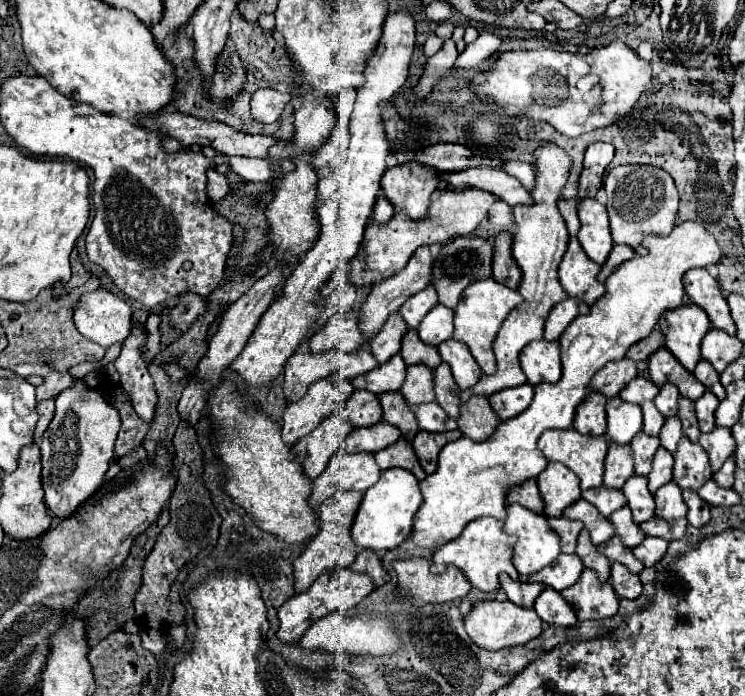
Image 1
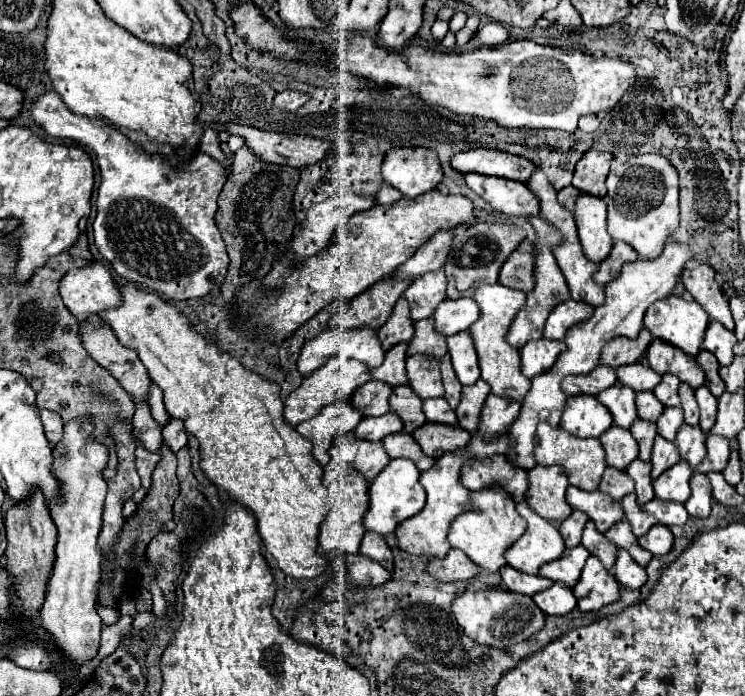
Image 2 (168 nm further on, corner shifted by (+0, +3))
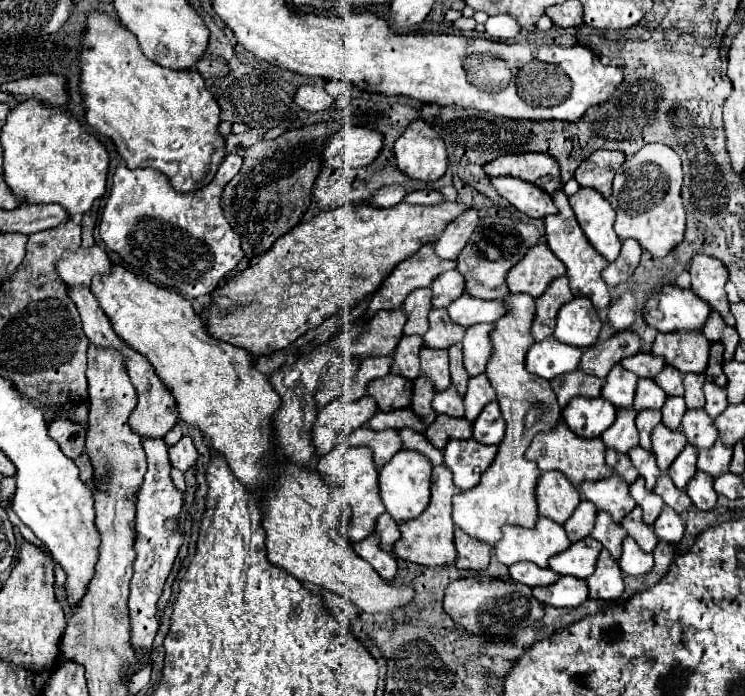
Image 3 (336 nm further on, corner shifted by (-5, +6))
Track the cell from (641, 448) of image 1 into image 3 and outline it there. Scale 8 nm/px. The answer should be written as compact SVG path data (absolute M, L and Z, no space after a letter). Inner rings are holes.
M641 410L637 416L637 430L641 438L641 446L651 450L651 432L661 422L661 410Z

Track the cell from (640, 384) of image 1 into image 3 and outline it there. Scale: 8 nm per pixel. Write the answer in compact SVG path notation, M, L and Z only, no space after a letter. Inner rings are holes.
M639 352L635 356L629 356L629 358L623 358L621 366L625 370L631 370L635 372L637 376L641 378L655 378L663 366L665 366L665 360L661 356L653 356L649 352Z

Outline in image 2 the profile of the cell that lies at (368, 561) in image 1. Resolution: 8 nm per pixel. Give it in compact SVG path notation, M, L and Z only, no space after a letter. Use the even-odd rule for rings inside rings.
M372 531L364 533L364 539L360 543L360 555L368 557L372 561L378 561L382 567L392 571L392 553L382 535L376 535Z

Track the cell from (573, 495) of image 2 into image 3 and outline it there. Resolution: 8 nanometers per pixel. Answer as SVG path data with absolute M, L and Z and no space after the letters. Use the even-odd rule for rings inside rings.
M617 474L599 482L583 482L579 486L579 492L599 510L607 510L615 522L621 522L623 516L627 516L635 508L635 500L629 494L629 486Z

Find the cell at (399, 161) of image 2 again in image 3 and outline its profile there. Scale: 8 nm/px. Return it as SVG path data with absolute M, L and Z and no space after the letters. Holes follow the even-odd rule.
M411 122L395 142L397 166L403 174L423 182L439 180L447 170L447 152L439 132L423 122Z

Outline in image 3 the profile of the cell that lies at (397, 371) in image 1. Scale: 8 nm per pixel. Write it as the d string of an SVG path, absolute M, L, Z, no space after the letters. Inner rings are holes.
M403 336L395 354L391 372L415 380L419 376L419 350L423 348L423 336Z

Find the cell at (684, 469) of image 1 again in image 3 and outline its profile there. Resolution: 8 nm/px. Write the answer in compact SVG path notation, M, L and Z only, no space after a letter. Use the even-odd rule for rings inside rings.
M687 410L681 422L681 432L687 436L689 444L697 448L711 448L717 440L717 428L713 418L703 410Z

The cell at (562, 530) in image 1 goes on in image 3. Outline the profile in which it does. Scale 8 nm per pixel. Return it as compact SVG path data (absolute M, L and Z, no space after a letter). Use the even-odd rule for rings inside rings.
M581 500L579 506L575 508L573 516L563 524L567 538L571 542L579 542L585 536L589 536L593 530L593 524L595 524L595 516L597 516L597 506L589 500Z

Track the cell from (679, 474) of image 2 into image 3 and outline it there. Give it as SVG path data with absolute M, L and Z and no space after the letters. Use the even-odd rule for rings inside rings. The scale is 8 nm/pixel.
M687 444L683 448L683 452L675 458L671 468L667 470L667 474L671 476L671 480L675 482L677 488L685 488L687 482L691 480L691 476L695 476L695 472L697 472L695 464L697 464L697 448Z

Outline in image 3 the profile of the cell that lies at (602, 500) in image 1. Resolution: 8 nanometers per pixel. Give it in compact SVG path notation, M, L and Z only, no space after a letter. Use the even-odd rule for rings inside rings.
M607 448L607 464L613 466L613 470L615 470L627 484L633 484L633 482L637 480L637 476L639 476L637 470L635 470L635 466L631 464L629 456L627 456L627 454L621 454L621 452L617 452L617 450Z

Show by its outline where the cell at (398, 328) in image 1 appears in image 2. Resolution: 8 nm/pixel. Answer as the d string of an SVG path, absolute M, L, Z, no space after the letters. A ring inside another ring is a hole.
M400 297L390 319L384 323L382 329L378 329L378 339L382 343L382 349L388 351L398 343L408 343L414 335L414 327L412 327L412 319L410 319L410 307L406 305L406 299Z

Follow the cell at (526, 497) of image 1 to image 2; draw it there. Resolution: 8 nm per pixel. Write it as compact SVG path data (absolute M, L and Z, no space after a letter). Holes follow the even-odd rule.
M494 455L490 459L474 459L462 469L462 483L470 491L482 491L488 487L504 489L516 503L526 501L528 473L514 467L504 455Z

